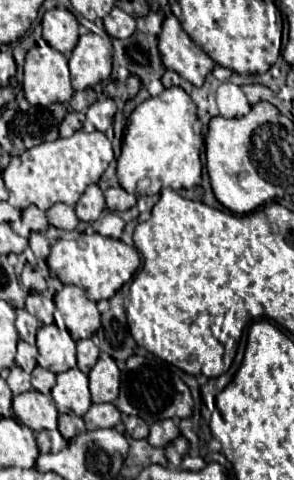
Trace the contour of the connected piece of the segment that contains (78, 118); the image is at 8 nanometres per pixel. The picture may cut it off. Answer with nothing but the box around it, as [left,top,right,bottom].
[61,111,85,137]

